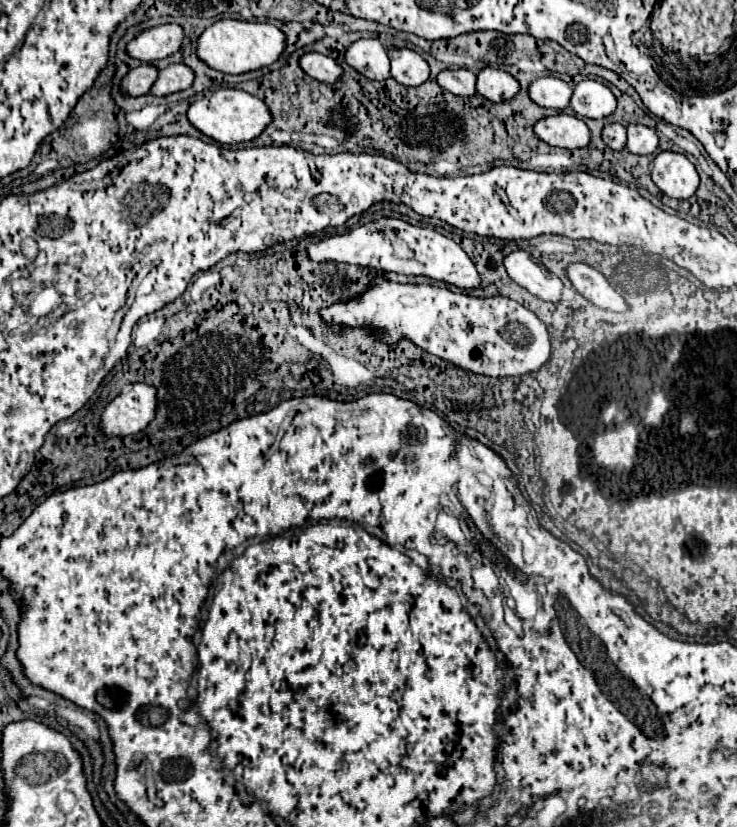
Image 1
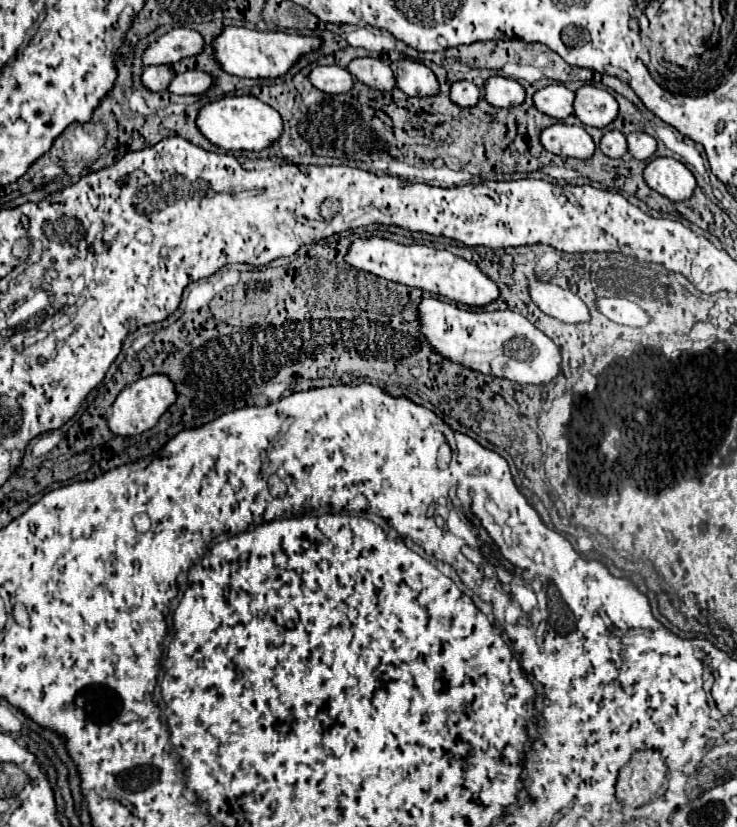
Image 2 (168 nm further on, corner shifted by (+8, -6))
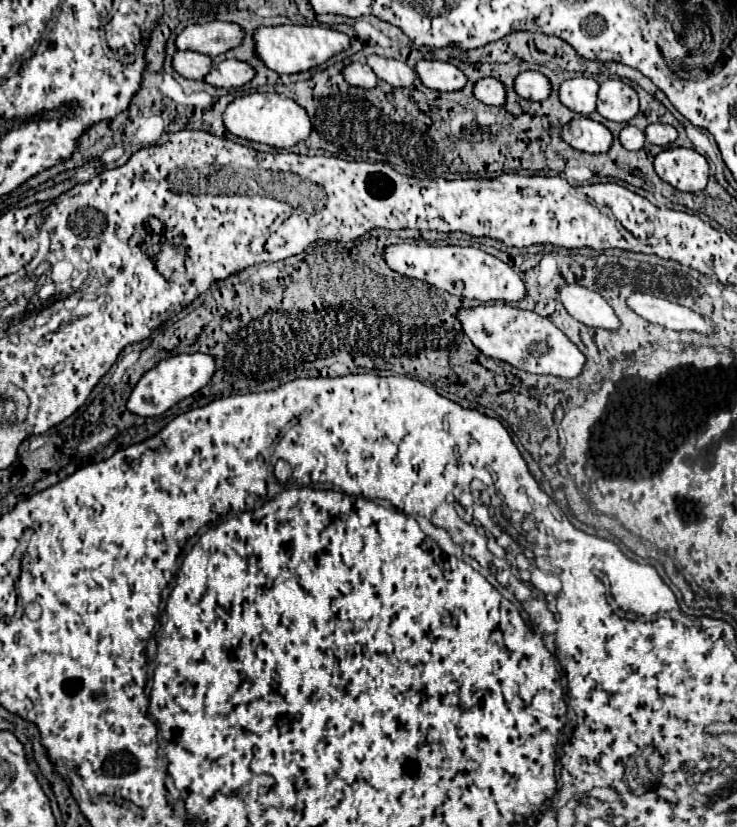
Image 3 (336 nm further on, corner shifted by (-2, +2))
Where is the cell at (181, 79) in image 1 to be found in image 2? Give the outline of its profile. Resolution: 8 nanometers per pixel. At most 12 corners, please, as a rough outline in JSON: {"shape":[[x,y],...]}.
{"shape":[[185,71],[173,77],[167,91],[201,95],[213,85],[203,71]]}

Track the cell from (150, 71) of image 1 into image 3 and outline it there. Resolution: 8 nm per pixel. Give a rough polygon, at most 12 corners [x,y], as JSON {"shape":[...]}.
{"shape":[[177,51],[173,67],[187,79],[203,79],[213,61],[203,53]]}

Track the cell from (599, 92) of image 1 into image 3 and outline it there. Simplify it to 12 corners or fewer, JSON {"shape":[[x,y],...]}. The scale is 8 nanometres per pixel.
{"shape":[[621,79],[601,83],[597,111],[629,121],[639,97]]}

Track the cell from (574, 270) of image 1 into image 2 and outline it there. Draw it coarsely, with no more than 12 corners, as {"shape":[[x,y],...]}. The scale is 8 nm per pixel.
{"shape":[[599,297],[597,309],[611,321],[641,327],[645,311],[621,297]]}

